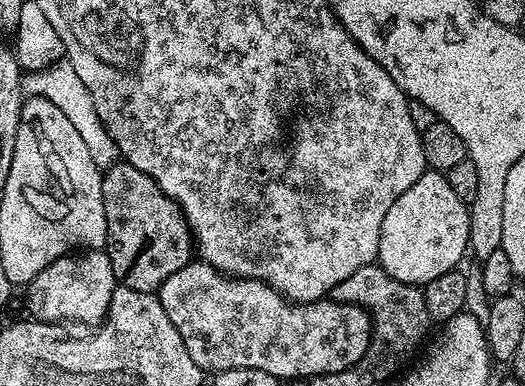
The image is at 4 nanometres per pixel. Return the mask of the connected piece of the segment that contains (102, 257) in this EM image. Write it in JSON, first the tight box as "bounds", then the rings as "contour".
{"bounds":[29,249,119,326],"contour":[[[99,249],[77,251],[55,259],[34,281],[29,282],[30,318],[39,321],[74,321],[77,325],[100,326],[111,307],[113,292],[119,287],[117,276],[113,274],[111,259]]]}

